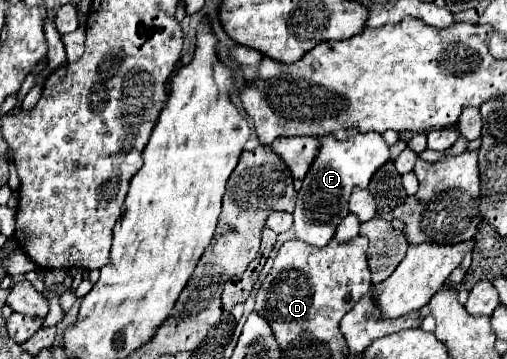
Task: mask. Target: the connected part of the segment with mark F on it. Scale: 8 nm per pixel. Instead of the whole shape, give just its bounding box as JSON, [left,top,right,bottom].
[294,130,390,246]

